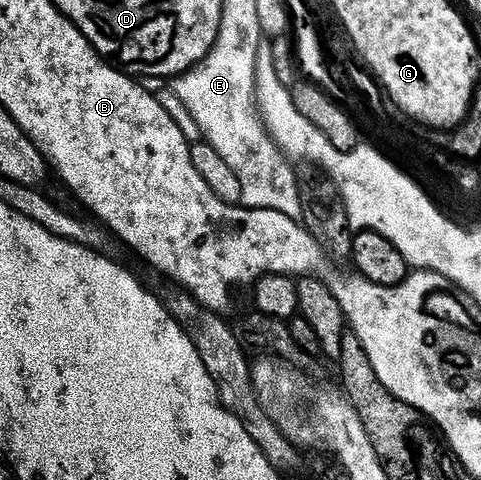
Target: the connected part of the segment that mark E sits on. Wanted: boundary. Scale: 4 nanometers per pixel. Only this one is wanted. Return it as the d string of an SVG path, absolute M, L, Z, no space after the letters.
M216 39L210 54L199 65L173 78L174 97L186 108L186 113L198 124L203 133L205 144L216 147L220 156L227 161L228 167L236 171L242 188L242 204L247 209L267 209L280 211L284 215L298 219L302 215L300 191L298 190L299 174L294 173L295 166L291 158L278 148L270 130L262 121L262 112L258 109L258 84L256 83L256 59L260 43L264 39Z

